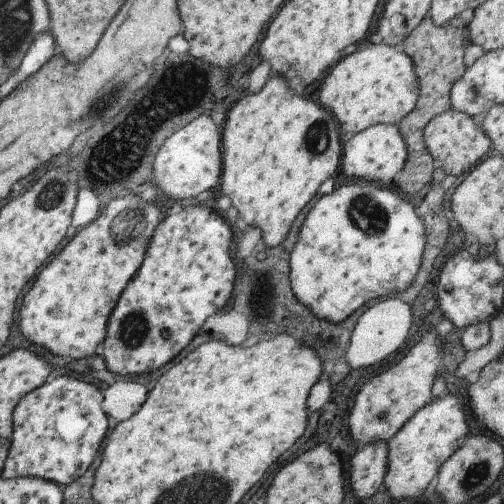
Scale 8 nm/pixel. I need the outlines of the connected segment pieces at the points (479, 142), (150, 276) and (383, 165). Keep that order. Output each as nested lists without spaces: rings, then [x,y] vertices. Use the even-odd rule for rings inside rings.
[[[448,109],[447,112],[436,115],[431,118],[422,134],[425,148],[431,154],[435,165],[446,175],[451,174],[457,178],[463,172],[467,172],[473,164],[477,164],[481,158],[489,156],[491,144],[479,124],[479,119],[467,116],[463,112]]]
[[[190,205],[175,214],[163,218],[149,240],[143,262],[127,288],[121,292],[107,326],[107,338],[103,340],[103,360],[106,369],[113,374],[147,374],[171,362],[195,336],[207,316],[217,312],[231,296],[235,268],[231,260],[233,242],[227,224],[203,206]]]
[[[375,124],[343,139],[339,171],[347,178],[371,180],[390,187],[394,177],[403,169],[407,150],[397,125]]]

